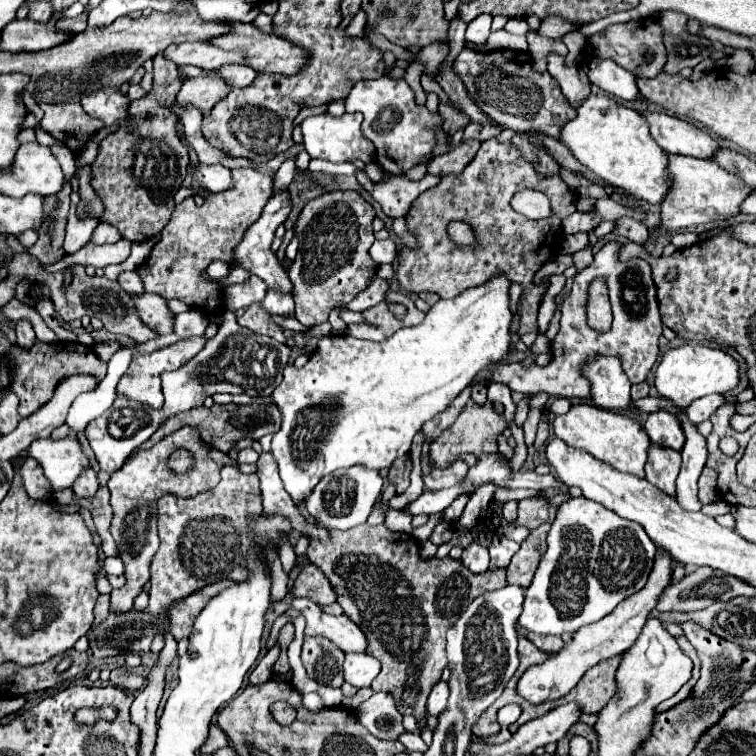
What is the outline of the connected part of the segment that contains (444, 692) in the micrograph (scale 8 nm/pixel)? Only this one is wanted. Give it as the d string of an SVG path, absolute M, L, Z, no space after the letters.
M440 680L430 696L428 696L428 714L430 716L440 716L440 710L444 710L444 706L448 706L448 694L450 694L450 688L444 680Z

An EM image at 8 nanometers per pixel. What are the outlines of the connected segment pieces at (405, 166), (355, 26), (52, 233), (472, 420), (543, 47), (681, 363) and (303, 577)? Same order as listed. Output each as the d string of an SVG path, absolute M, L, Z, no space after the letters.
M382 76L378 80L358 82L348 98L346 112L362 112L362 132L376 146L376 162L392 176L406 174L416 164L428 164L436 146L436 130L442 126L440 112L428 112L426 106L418 106L412 88L404 78Z
M360 8L360 12L352 18L352 22L350 22L350 26L348 26L348 34L352 34L352 36L356 36L356 34L360 34L360 32L364 32L364 26L366 26L366 12Z
M44 198L46 220L38 232L38 242L28 248L32 256L36 256L42 264L56 264L64 258L64 228L68 216L68 204L62 204L68 198Z
M472 400L464 406L464 410L460 412L460 416L456 418L456 422L444 430L440 434L440 438L436 438L430 446L430 458L434 460L434 464L438 468L448 468L448 464L458 456L458 454L474 454L480 456L482 452L496 452L498 450L498 434L502 434L502 430L506 428L506 418L502 414L498 414L494 410L492 402L486 404L474 404Z
M534 32L528 34L528 44L530 44L530 52L532 56L548 56L548 52L558 52L560 56L566 56L568 50L564 46L562 40L548 40L548 38L542 38Z
M684 344L680 348L672 348L662 356L654 372L654 386L662 398L668 398L678 408L678 414L696 400L706 394L724 394L738 384L738 364L720 348L710 348L704 344Z
M314 564L304 566L304 570L300 572L300 576L294 582L292 594L296 598L306 596L316 604L332 604L332 602L336 602L336 592L332 590L328 578Z

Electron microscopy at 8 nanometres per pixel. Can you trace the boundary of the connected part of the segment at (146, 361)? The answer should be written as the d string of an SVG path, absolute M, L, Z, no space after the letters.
M194 336L194 338L186 338L186 340L180 340L176 344L170 344L166 348L160 348L152 354L134 354L128 370L124 372L124 376L120 378L118 382L118 388L116 392L122 394L122 396L128 396L132 400L138 400L142 404L148 404L152 408L162 408L164 404L164 394L162 394L162 386L160 386L160 376L162 372L168 372L168 370L176 370L180 366L184 366L190 358L194 358L202 348L204 348L204 338L202 336Z

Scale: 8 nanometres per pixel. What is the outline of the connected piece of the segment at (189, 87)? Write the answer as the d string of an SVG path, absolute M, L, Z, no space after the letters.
M206 74L206 76L188 78L182 84L176 100L182 106L184 104L194 104L202 112L208 112L228 92L230 92L230 86L224 82L224 78L220 74Z

